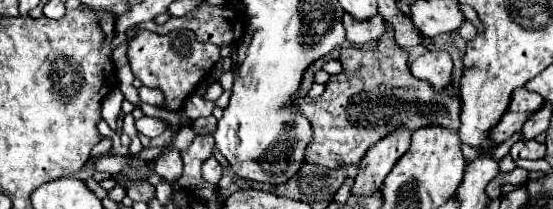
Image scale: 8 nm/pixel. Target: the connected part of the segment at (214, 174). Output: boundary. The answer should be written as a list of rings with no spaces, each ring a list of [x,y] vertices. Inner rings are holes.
[[[211,156],[203,162],[201,174],[203,174],[203,180],[205,180],[205,182],[219,184],[219,180],[221,180],[221,164],[215,160],[214,156]]]

